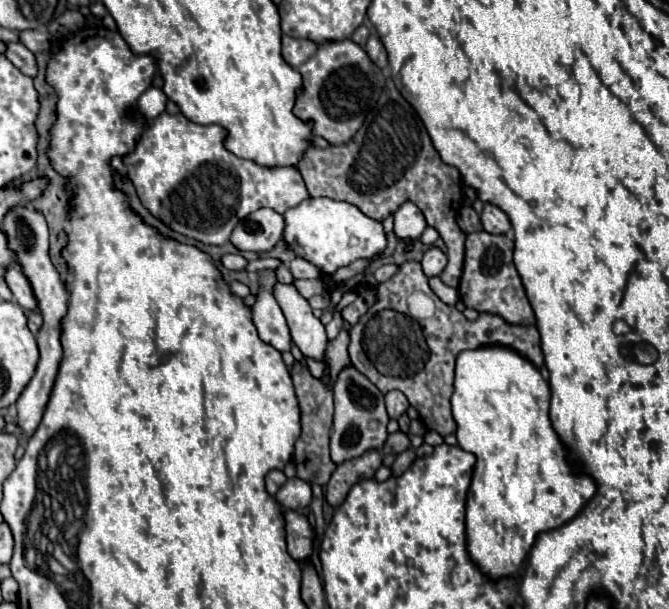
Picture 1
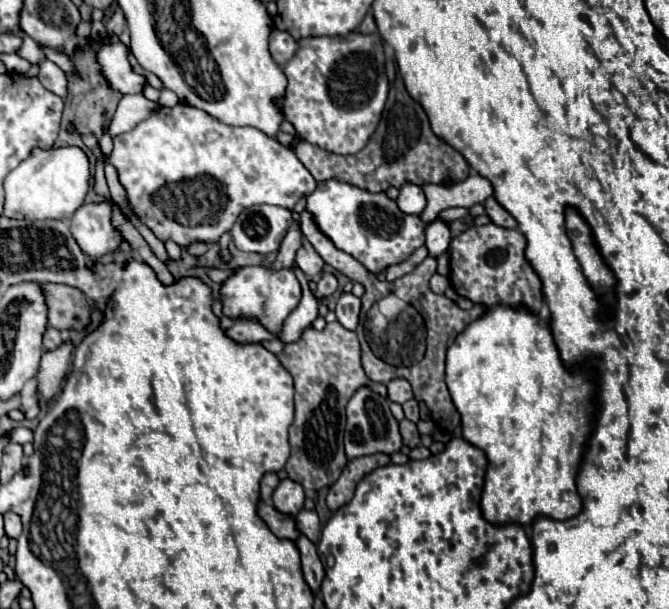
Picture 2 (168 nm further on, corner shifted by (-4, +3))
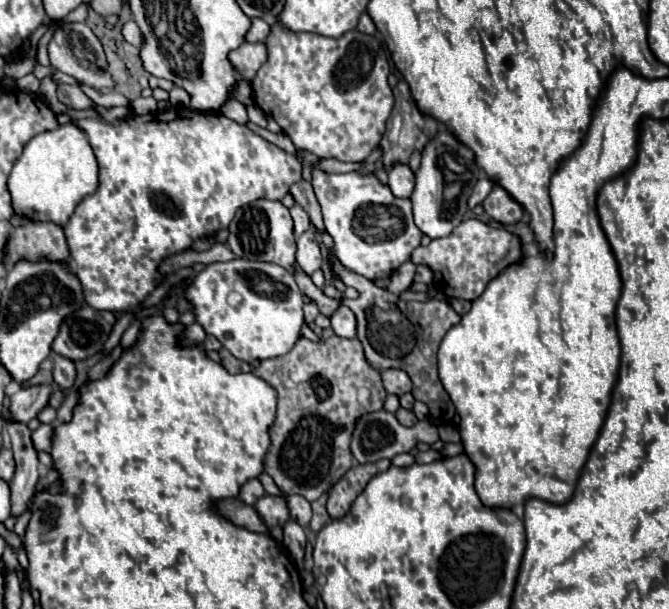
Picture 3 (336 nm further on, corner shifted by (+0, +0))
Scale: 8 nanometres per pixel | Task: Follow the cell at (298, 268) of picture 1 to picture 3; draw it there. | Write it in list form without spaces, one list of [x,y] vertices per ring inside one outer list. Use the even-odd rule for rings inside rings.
[[[306,230],[298,240],[298,250],[296,250],[296,264],[298,268],[302,268],[308,276],[312,272],[316,272],[322,264],[322,252],[320,252],[320,244],[314,236],[312,230]]]

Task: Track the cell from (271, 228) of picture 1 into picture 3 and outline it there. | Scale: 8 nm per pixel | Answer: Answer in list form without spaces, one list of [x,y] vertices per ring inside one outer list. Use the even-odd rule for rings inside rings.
[[[254,200],[246,206],[242,206],[234,220],[230,222],[230,236],[228,236],[228,246],[230,250],[248,260],[262,260],[262,262],[272,262],[278,266],[284,266],[288,272],[296,270],[294,262],[294,252],[296,252],[296,240],[292,234],[292,218],[288,208],[282,202],[274,200]]]

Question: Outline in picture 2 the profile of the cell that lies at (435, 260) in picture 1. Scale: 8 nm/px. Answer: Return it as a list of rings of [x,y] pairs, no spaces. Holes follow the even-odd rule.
[[[440,217],[426,225],[426,247],[432,257],[440,257],[442,253],[446,253],[450,239],[450,225]]]

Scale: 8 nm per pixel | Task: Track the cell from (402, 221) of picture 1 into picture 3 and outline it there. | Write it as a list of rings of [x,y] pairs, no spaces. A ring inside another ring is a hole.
[[[394,166],[388,174],[388,186],[396,198],[410,198],[414,192],[414,174],[408,166]]]

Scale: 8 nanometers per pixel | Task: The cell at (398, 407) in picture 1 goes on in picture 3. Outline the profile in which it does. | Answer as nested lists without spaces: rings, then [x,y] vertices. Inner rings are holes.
[[[384,370],[382,382],[384,382],[386,392],[394,394],[394,396],[402,396],[402,394],[412,390],[412,382],[410,382],[408,374],[402,370]]]

